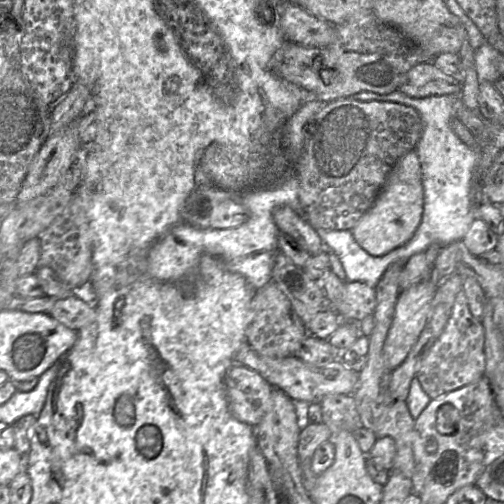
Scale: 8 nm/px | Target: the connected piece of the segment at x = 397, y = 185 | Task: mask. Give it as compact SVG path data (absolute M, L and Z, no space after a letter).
M416 148L402 156L390 170L371 208L351 229L354 239L368 254L382 256L408 242L423 213L421 165Z

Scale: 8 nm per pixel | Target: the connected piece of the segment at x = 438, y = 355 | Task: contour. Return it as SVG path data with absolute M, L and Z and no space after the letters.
M464 291L457 293L449 320L429 353L422 361L415 378L433 400L474 383L485 376L484 329L471 314Z

